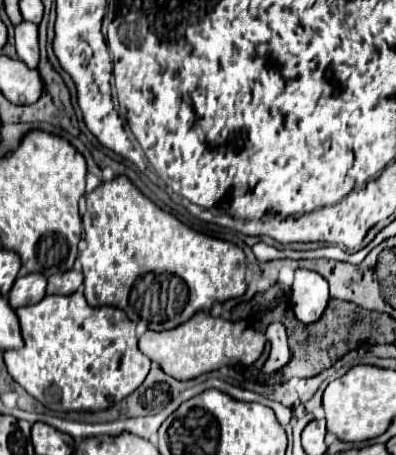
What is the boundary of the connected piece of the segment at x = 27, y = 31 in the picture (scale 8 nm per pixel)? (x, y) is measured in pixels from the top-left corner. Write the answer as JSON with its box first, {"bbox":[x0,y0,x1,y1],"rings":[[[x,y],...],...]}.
{"bbox":[16,22,40,70],"rings":[[[22,22],[16,26],[16,50],[18,58],[32,70],[36,70],[40,62],[40,46],[38,46],[38,26],[32,22]]]}

